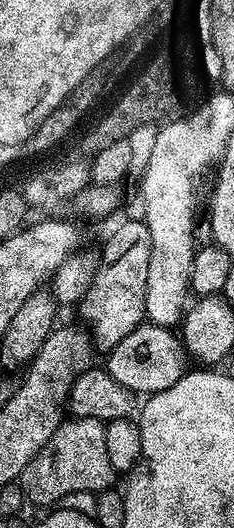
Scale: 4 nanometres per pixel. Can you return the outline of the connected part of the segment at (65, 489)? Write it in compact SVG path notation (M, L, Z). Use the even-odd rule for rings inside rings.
M65 418L61 420L58 430L54 430L54 434L50 438L50 442L46 442L46 446L42 446L42 450L34 457L26 466L26 470L20 475L19 485L24 490L24 495L26 497L27 503L31 504L52 504L48 506L56 506L61 503L62 500L66 498L68 494L75 494L78 491L88 491L95 494L105 492L106 489L113 487L114 484L114 473L112 467L110 466L110 457L106 454L106 430L104 429L105 421L95 420L94 418L82 418L77 420L75 418Z

